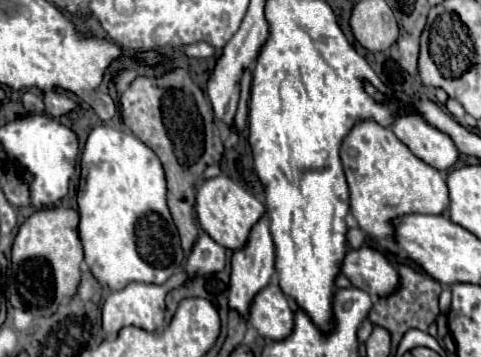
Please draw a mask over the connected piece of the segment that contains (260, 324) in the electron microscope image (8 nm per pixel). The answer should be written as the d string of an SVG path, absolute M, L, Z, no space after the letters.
M268 285L254 297L248 321L264 339L282 341L294 329L294 311L282 289Z

